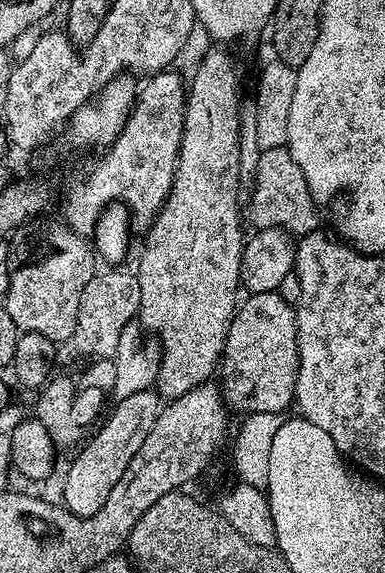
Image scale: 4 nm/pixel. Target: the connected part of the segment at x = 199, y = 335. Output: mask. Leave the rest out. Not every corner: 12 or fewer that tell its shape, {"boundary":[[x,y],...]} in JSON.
{"boundary":[[207,50],[141,326],[170,400],[218,371],[239,261],[239,74]]}

